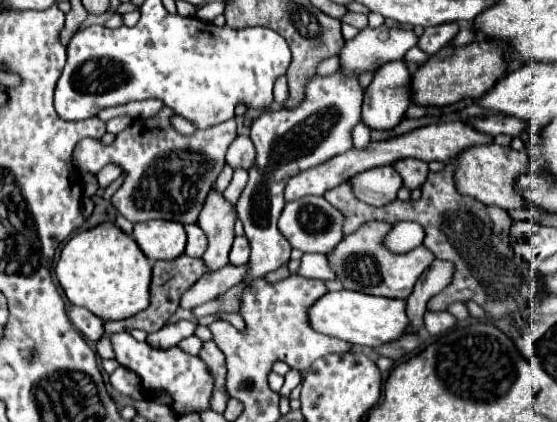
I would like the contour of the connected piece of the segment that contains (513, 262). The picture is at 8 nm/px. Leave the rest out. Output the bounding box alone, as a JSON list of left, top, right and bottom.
[325,165,541,317]

